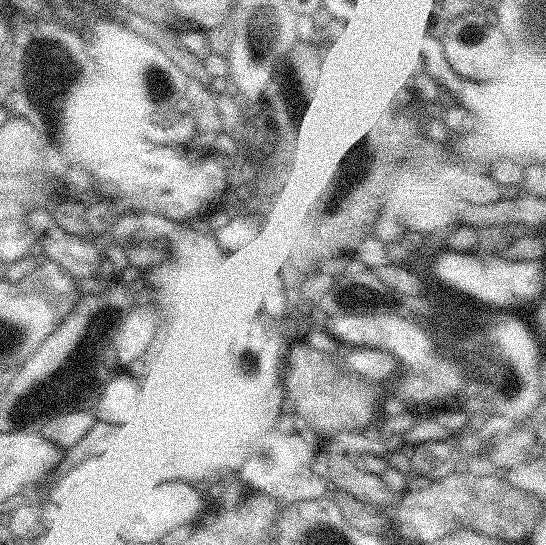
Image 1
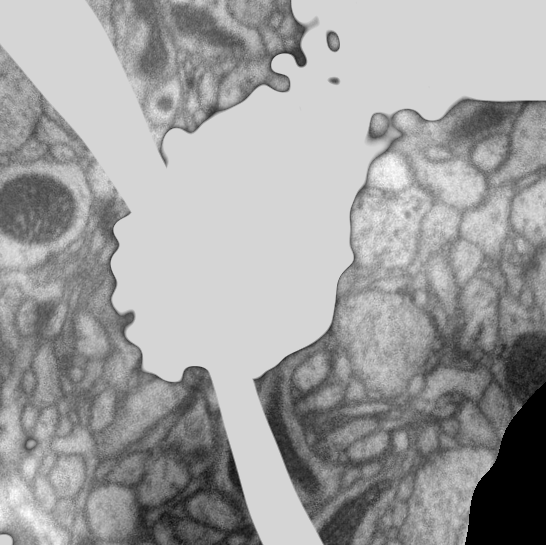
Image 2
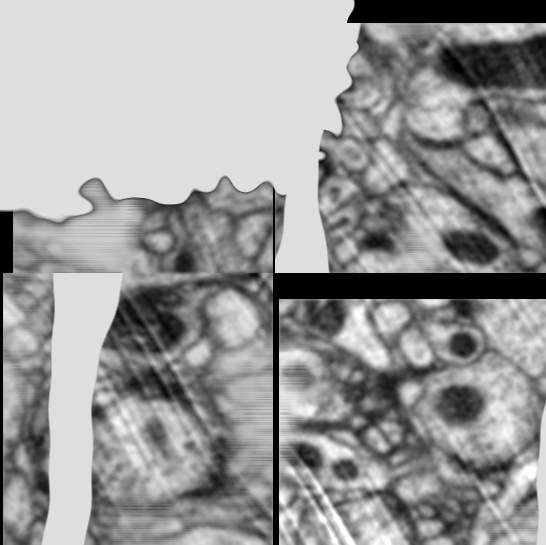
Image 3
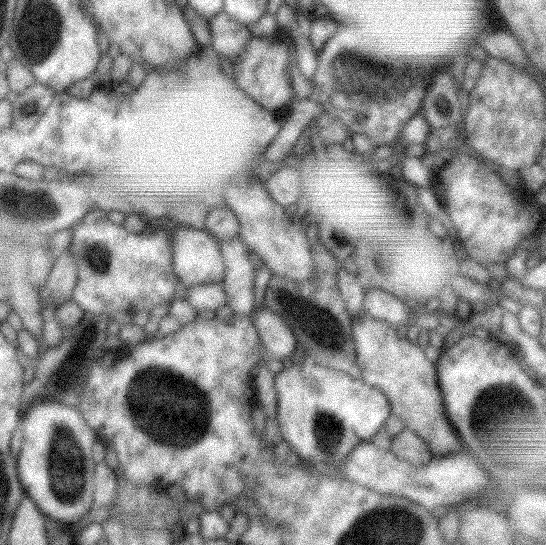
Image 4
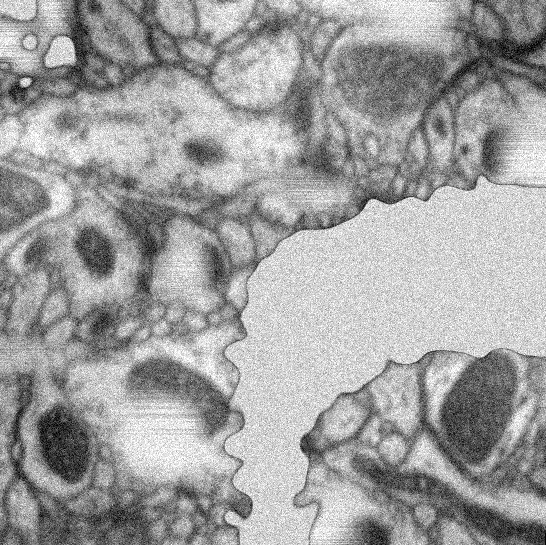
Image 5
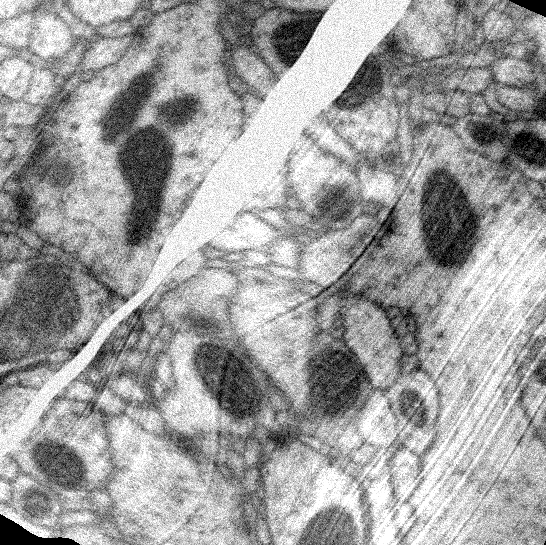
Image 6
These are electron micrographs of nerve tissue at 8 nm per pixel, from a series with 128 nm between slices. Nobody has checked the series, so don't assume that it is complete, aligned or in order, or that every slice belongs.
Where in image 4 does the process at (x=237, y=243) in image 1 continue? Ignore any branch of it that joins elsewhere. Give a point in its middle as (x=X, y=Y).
(x=198, y=261)

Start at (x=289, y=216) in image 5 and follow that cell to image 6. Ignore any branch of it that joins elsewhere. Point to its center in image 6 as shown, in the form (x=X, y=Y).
(x=241, y=233)

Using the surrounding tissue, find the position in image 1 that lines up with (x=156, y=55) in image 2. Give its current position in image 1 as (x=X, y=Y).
(x=103, y=59)

